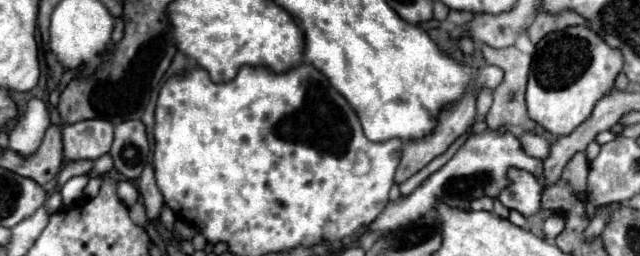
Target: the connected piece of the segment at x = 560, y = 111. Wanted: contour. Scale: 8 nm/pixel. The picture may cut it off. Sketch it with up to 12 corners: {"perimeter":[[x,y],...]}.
{"perimeter":[[588,26],[536,44],[530,118],[568,136],[622,72]]}

